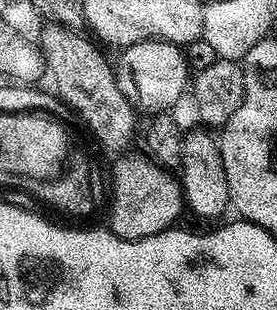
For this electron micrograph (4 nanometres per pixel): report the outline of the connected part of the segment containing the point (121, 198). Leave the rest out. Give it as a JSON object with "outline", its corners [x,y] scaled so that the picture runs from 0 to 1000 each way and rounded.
{"outline":[[[448,497],[415,526],[415,555],[401,565],[401,719],[394,739],[422,765],[440,771],[520,771],[542,758],[563,758],[585,745],[635,729],[632,703],[664,690],[668,658],[661,648],[661,610],[643,574],[632,577],[614,548],[578,539],[556,513],[527,497],[473,500]]]}

